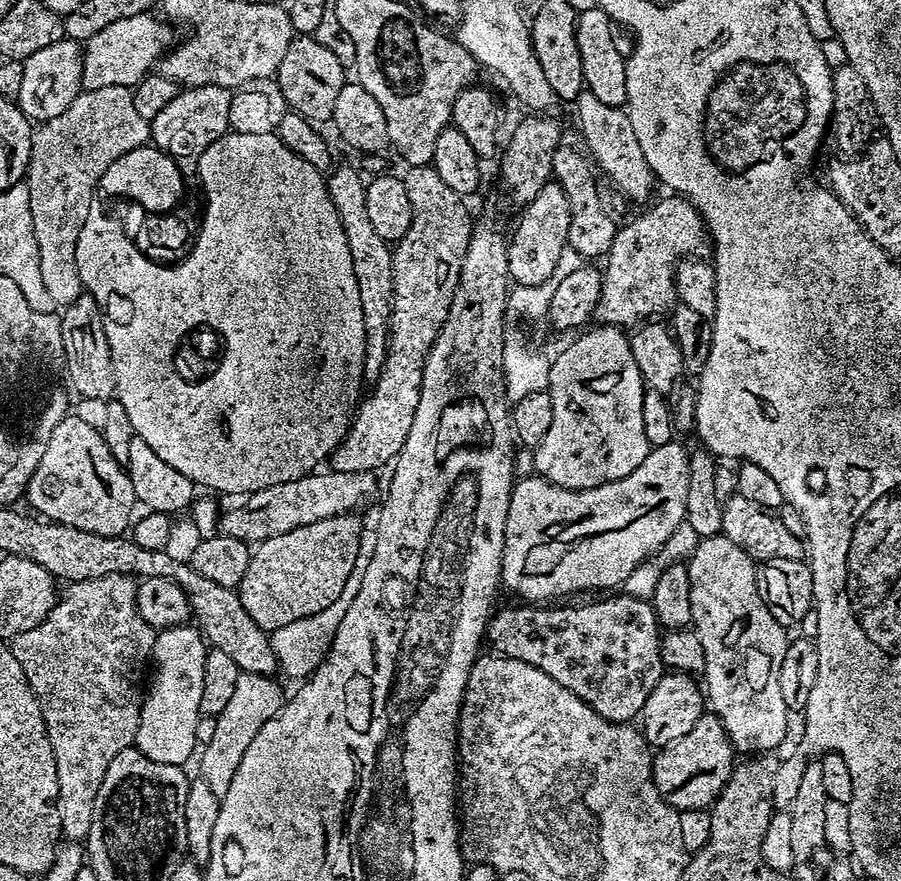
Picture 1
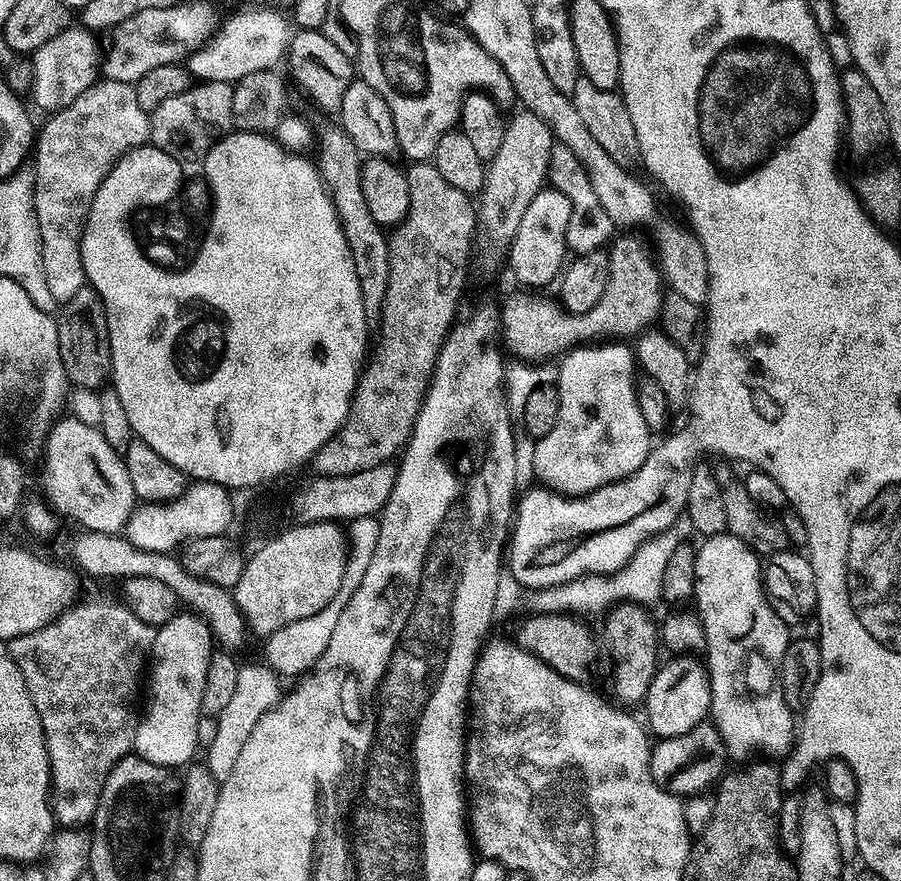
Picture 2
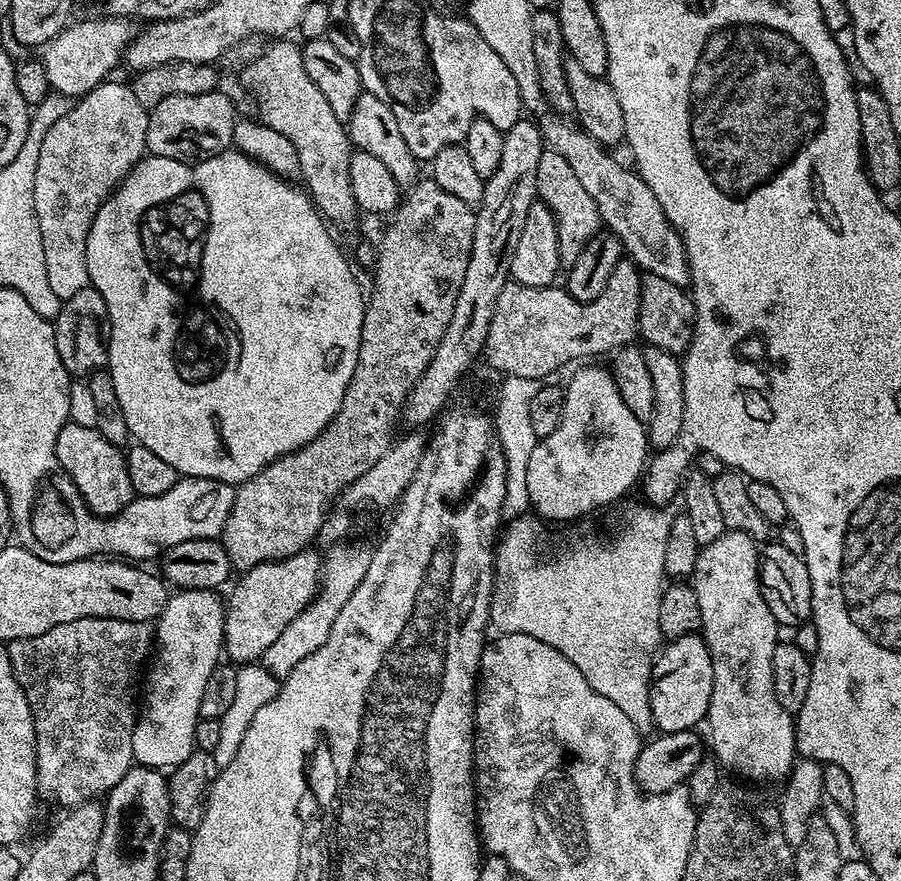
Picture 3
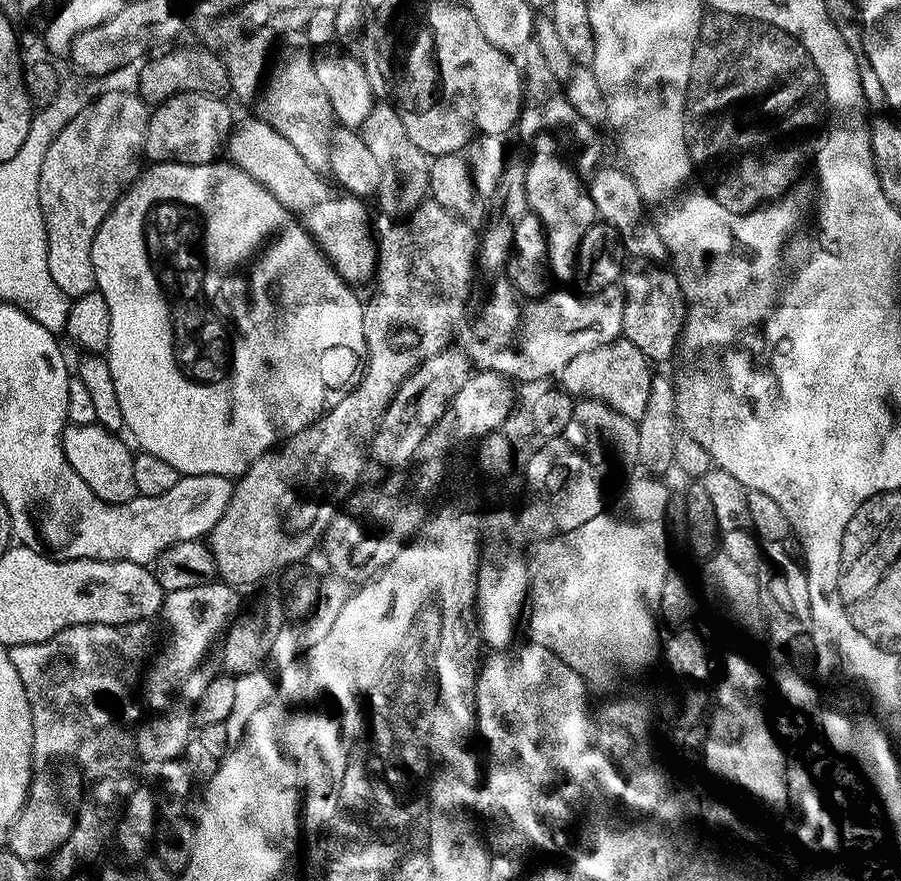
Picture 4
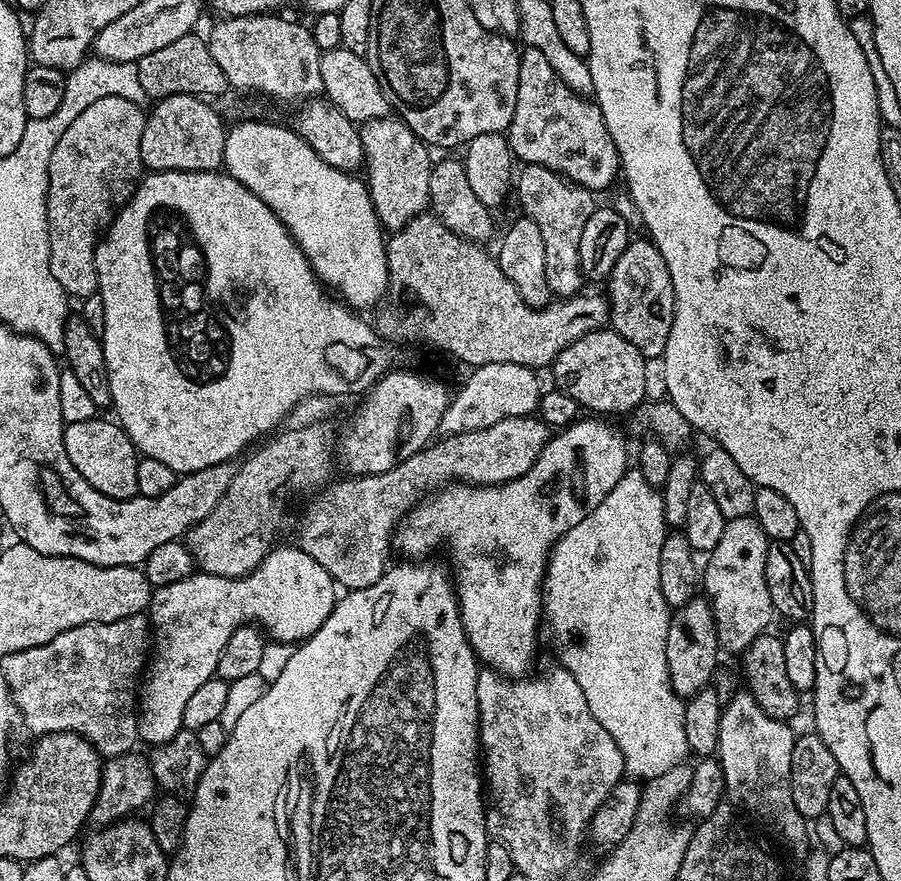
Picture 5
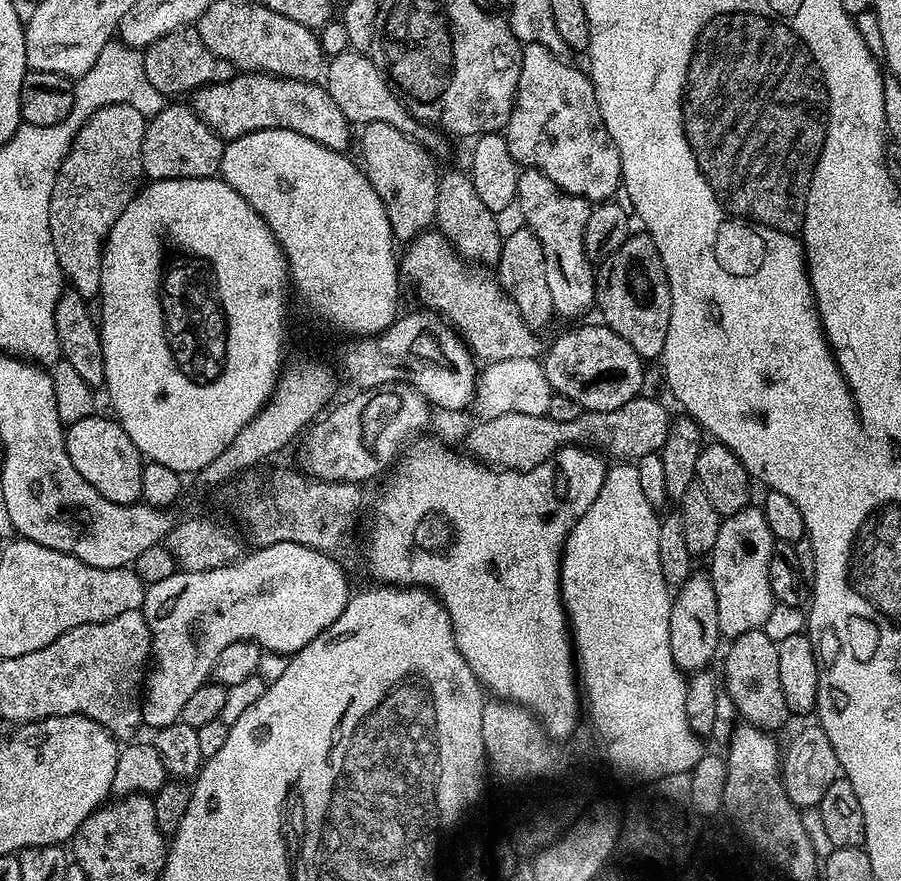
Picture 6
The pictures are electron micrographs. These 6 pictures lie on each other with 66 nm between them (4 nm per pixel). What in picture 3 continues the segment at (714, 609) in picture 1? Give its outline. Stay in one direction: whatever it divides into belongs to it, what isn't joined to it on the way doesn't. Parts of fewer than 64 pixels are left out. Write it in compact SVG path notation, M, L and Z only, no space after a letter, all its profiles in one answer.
M727 531L722 538L718 538L718 542L703 545L690 583L698 594L698 606L702 610L700 626L714 666L714 690L710 694L706 717L706 740L710 745L711 755L727 771L729 768L730 771L737 772L740 775L737 777L745 781L783 781L798 759L796 725L793 713L787 712L778 702L778 694L774 694L772 663L778 643L778 625L774 614L770 614L770 606L766 606L764 595L760 593L757 541L741 532Z

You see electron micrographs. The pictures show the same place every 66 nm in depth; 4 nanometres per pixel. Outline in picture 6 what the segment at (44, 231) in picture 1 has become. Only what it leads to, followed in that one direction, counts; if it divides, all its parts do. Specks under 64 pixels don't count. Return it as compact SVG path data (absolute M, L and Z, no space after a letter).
M111 104L100 108L80 128L80 133L72 140L66 158L54 182L54 190L50 194L50 234L54 238L54 250L58 254L60 270L71 289L82 294L90 301L99 297L102 286L102 254L104 240L110 234L114 222L118 222L118 214L130 206L130 202L140 191L145 179L142 170L142 138L146 118L134 110L129 104Z

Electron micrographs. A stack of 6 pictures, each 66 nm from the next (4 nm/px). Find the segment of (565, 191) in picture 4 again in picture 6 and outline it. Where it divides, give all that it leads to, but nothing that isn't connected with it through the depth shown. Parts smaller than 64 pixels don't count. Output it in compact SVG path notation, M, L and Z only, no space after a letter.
M524 168L518 178L516 191L518 209L524 215L523 223L542 242L542 258L546 258L546 282L559 315L580 316L596 302L596 272L588 259L584 245L586 218L593 205L582 196L563 192L546 174L536 168Z

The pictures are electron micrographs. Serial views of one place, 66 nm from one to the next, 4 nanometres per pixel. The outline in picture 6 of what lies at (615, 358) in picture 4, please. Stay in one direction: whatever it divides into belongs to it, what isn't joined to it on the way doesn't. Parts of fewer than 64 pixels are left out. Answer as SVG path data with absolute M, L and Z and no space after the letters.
M603 322L584 324L581 328L572 328L569 332L562 333L549 348L547 345L542 356L542 363L553 393L574 398L574 402L578 402L590 412L618 410L626 402L639 397L642 392L640 386L644 382L645 361L636 353L634 346L626 342L626 338L622 338Z

